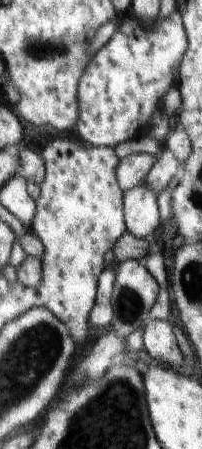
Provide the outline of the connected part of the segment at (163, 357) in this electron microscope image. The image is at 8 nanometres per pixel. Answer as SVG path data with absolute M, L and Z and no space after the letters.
M149 319L144 327L144 348L155 360L165 362L169 366L184 364L183 354L169 322Z

